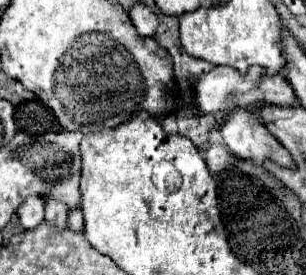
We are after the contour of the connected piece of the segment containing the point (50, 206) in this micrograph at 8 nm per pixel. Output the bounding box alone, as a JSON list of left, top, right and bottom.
[45,197,67,231]

